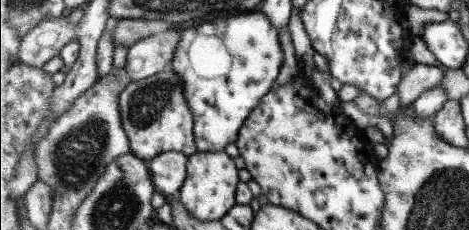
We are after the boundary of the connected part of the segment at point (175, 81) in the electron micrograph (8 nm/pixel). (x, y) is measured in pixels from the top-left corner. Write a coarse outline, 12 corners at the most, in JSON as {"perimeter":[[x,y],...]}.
{"perimeter":[[170,67],[121,94],[131,152],[199,151],[183,80]]}

